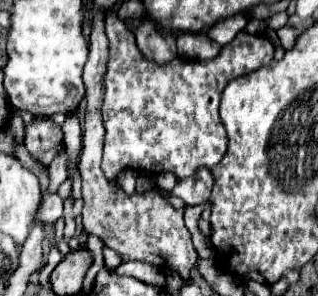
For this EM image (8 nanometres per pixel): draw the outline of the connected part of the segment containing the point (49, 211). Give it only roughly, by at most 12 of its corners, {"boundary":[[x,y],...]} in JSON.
{"boundary":[[60,195],[42,197],[34,221],[52,225],[62,217]]}

